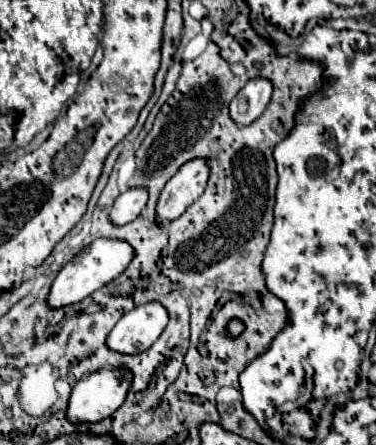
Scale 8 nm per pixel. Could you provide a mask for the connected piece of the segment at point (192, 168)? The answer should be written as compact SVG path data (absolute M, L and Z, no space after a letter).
M191 160L181 166L181 170L165 184L157 208L155 222L159 226L177 220L205 190L209 178L209 168L205 160Z

